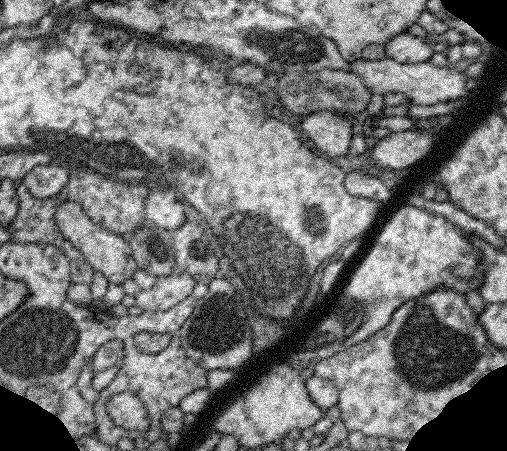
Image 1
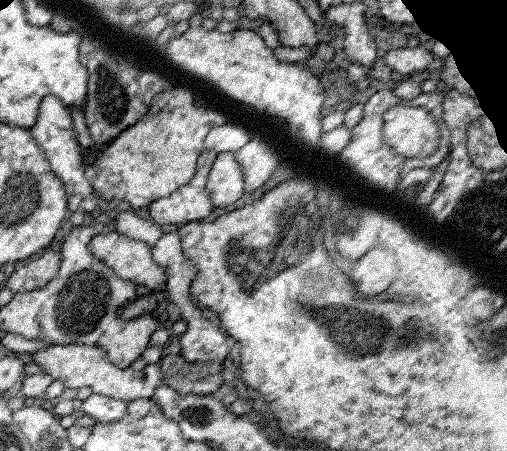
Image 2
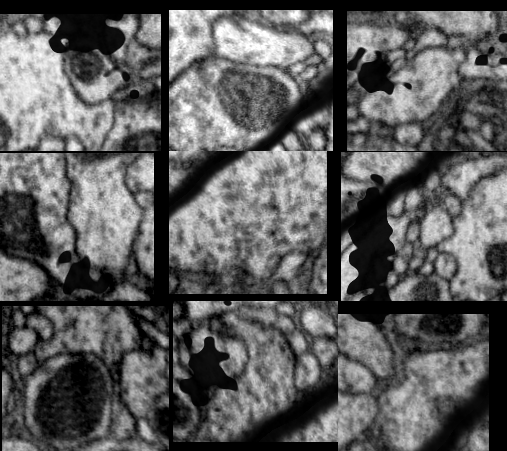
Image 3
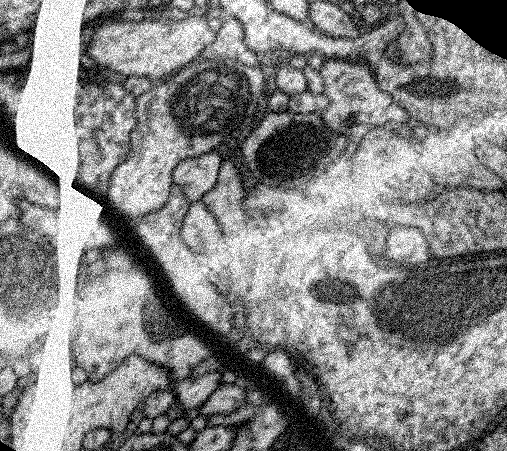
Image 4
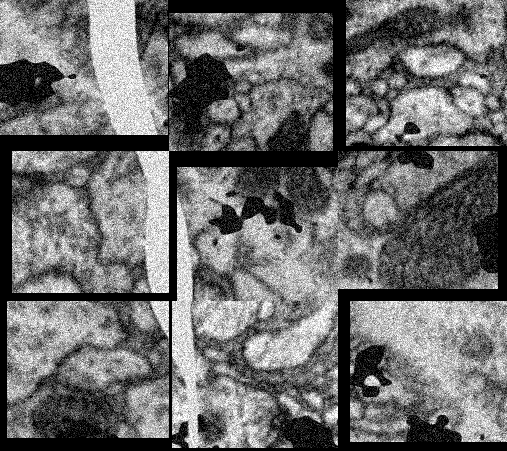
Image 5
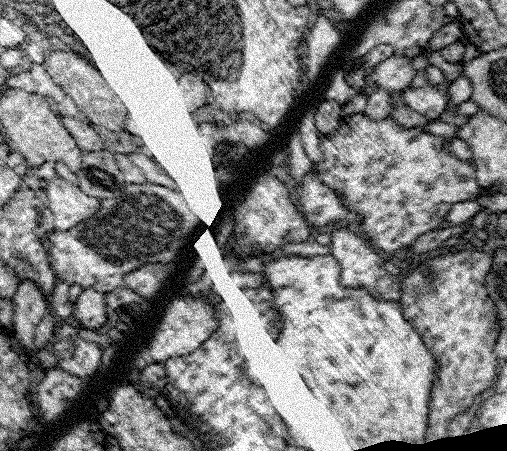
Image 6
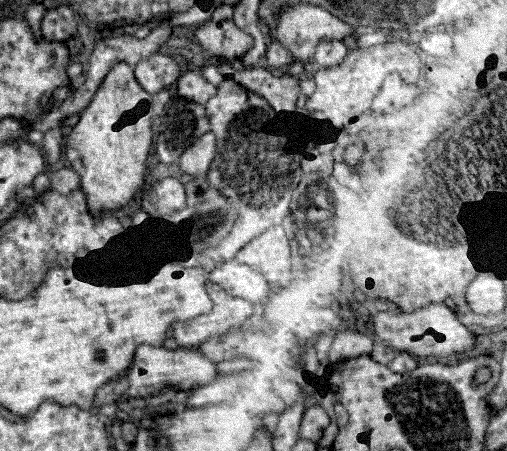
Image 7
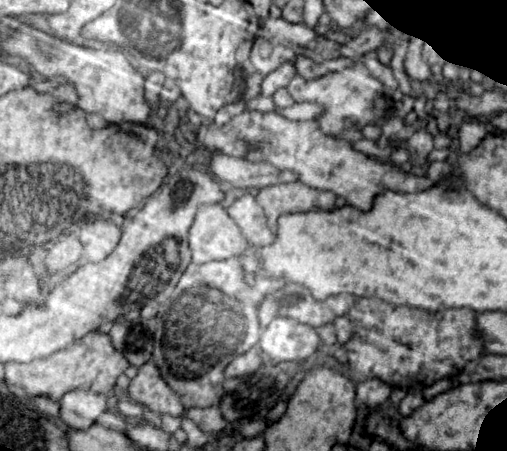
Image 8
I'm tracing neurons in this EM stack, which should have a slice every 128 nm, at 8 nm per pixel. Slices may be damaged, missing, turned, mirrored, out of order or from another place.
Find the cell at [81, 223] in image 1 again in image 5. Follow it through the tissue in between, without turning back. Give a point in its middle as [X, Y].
[419, 115]

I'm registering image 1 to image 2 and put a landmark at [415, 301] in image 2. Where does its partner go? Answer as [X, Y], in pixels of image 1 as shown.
[120, 177]

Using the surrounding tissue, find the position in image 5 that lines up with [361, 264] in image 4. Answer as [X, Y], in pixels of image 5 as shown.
[350, 233]

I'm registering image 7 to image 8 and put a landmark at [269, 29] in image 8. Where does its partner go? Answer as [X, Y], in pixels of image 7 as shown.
[324, 449]

